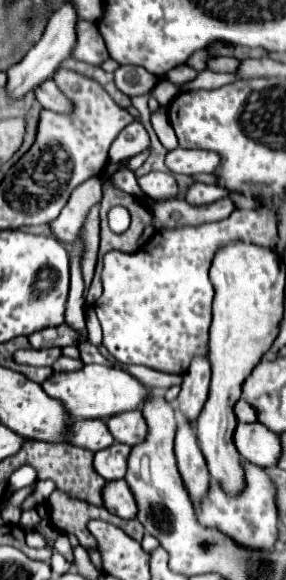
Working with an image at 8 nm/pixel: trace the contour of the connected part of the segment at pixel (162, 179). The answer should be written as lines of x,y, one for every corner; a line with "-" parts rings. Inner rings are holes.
150,172
138,178
142,192
154,200
168,200
178,196
178,184
170,172

